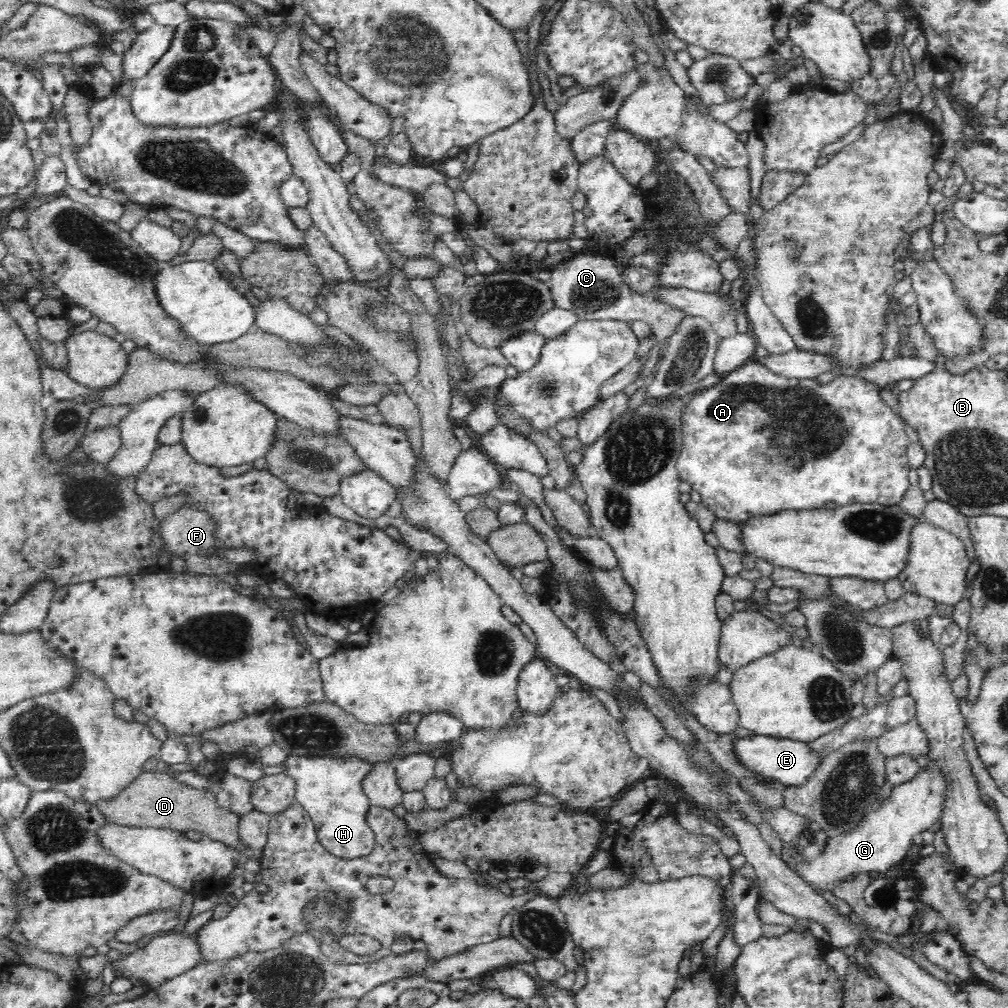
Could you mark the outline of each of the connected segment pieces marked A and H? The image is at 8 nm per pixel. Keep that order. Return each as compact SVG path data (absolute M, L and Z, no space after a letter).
M756 359L747 361L736 370L722 376L722 380L716 386L695 392L692 400L685 405L681 415L682 446L676 462L678 476L692 486L695 497L706 505L714 516L734 520L738 524L752 521L754 517L782 511L815 509L823 506L825 502L836 502L840 506L856 503L874 503L882 506L899 504L909 486L908 472L911 469L906 452L910 442L905 432L906 424L883 402L881 390L876 384L866 382L856 375L836 374L828 384L818 384L814 378L790 378L776 374Z
M287 755L281 764L286 774L296 781L295 800L310 815L320 845L330 854L343 859L368 856L375 847L375 832L368 824L370 801L362 788L362 780L373 763L356 757L306 757Z

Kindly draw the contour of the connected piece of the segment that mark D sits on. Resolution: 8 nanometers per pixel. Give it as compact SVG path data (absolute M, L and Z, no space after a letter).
M144 771L116 798L98 801L96 805L109 822L124 826L152 826L182 833L196 831L226 846L238 847L241 816L218 807L216 797L212 793L186 785L166 772Z

